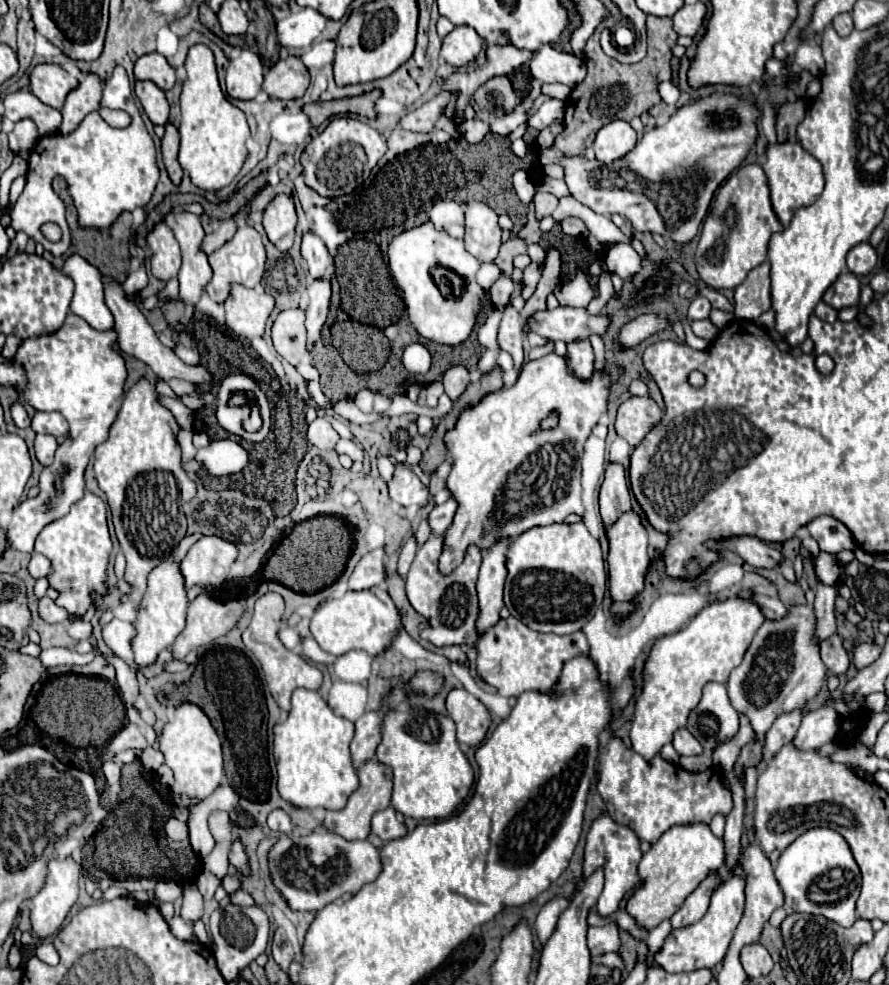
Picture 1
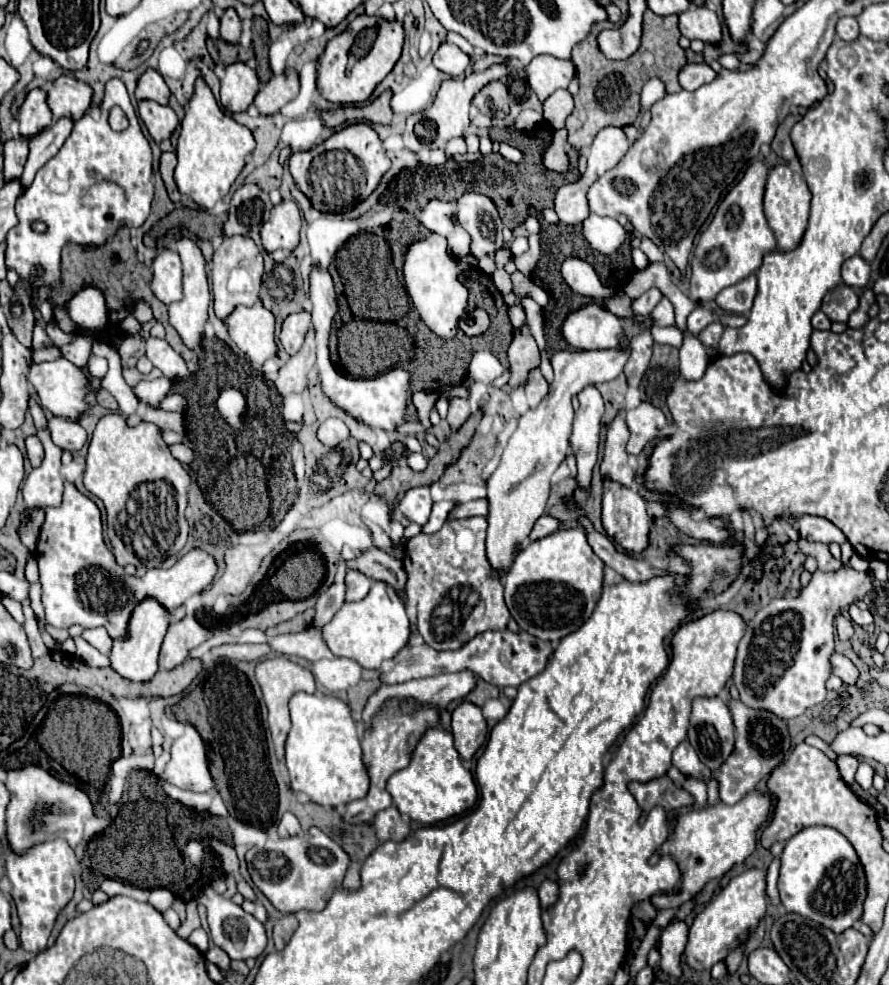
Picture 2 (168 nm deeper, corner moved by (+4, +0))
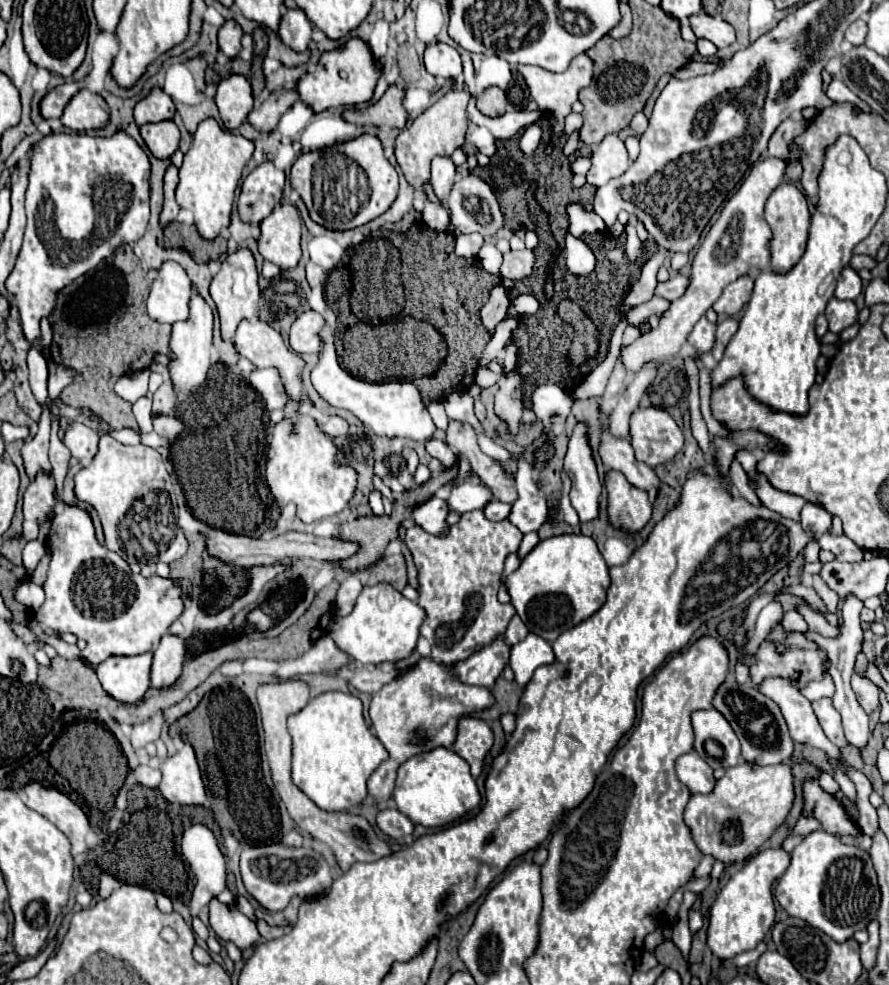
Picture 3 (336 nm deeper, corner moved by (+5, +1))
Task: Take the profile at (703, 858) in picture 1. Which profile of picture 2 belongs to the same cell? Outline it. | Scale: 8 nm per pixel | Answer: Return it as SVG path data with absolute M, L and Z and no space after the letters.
M760 792L746 794L738 804L726 806L706 806L702 810L686 812L678 818L676 826L672 828L668 840L656 850L650 858L650 864L656 864L662 856L670 856L680 868L680 882L672 892L660 892L650 898L656 910L680 908L684 902L694 898L706 882L714 878L722 878L734 864L746 860L756 846L756 830L762 826L770 812L770 798Z

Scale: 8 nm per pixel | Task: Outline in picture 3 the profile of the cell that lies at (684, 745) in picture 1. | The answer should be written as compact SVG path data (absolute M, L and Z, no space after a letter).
M695 751L681 755L677 759L677 777L685 787L689 787L689 791L693 795L711 793L715 787L713 769Z

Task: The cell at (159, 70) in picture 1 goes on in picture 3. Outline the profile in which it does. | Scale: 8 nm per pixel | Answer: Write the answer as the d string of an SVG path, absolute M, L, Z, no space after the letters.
M153 89L149 97L137 103L135 107L135 123L141 127L145 123L159 123L175 117L175 105L171 97L167 97L161 89Z

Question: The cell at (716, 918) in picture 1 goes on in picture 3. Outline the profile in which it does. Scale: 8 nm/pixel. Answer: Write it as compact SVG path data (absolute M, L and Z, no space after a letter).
M763 849L753 857L741 871L737 871L727 885L719 891L709 917L707 929L707 945L711 947L713 955L721 959L731 959L743 951L753 949L765 933L771 929L775 921L775 905L771 885L777 877L781 877L791 861L791 855L783 849Z

